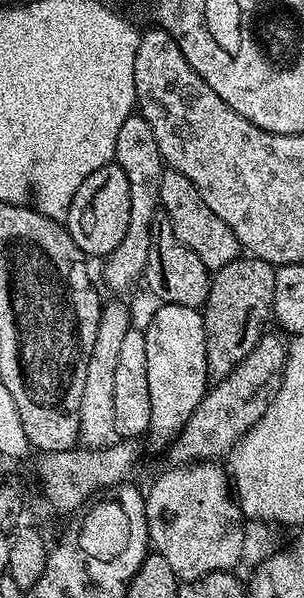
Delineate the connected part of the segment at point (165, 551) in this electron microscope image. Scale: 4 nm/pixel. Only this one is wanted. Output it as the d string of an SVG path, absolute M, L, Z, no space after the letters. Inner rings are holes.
M213 460L175 463L145 493L146 521L153 551L167 560L179 581L209 572L229 572L241 562L246 524L225 467Z

